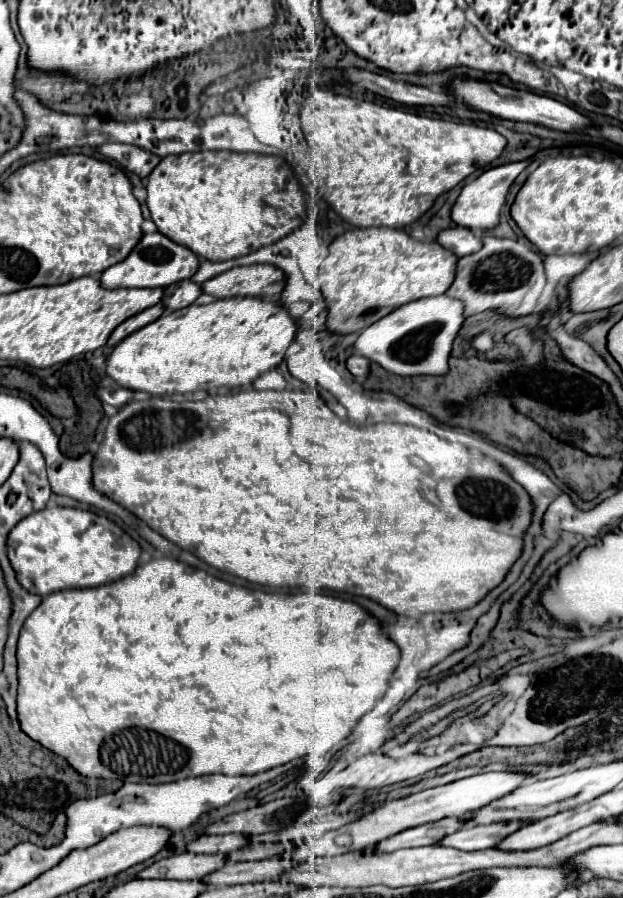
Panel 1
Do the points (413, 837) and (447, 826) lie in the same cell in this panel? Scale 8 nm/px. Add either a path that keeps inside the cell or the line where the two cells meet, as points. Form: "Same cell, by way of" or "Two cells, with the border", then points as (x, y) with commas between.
Same cell, by way of (429, 826)

